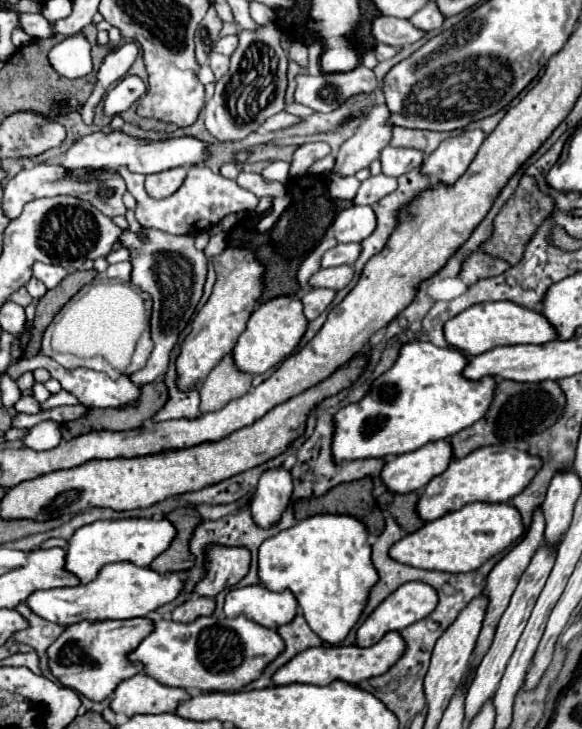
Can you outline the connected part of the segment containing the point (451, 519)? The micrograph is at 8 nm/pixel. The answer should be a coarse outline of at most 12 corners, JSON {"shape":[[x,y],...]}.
{"shape":[[470,503],[392,545],[420,569],[466,573],[510,547],[510,503]]}

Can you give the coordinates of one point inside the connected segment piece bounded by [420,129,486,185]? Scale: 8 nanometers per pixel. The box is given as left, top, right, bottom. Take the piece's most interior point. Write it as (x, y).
(447, 164)

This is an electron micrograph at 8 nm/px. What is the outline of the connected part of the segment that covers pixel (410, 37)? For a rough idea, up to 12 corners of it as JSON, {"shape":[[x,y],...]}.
{"shape":[[378,17],[372,37],[392,47],[412,45],[420,33],[410,21]]}

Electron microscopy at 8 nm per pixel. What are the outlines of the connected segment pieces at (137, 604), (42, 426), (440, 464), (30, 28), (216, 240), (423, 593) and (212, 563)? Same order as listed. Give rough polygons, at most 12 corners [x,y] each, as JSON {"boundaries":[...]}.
{"boundaries":[[[106,565],[88,585],[26,603],[60,625],[144,617],[174,601],[182,573]],[[42,421],[24,437],[26,447],[36,451],[60,445],[60,425]],[[448,441],[390,457],[382,481],[410,493],[452,463]],[[18,13],[20,27],[32,37],[52,37],[48,21],[36,13]],[[222,233],[212,235],[206,257],[222,253],[226,249],[226,237]],[[404,583],[360,625],[356,645],[374,645],[428,617],[438,593]],[[246,547],[208,549],[208,575],[194,589],[214,599],[250,569]]]}

